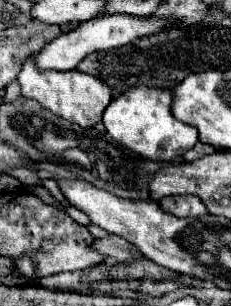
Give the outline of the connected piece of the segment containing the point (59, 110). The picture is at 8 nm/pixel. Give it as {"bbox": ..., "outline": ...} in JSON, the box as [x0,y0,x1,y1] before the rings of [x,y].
{"bbox":[17,58,111,128],"outline":[[[27,58],[23,62],[23,70],[17,76],[23,96],[25,98],[33,98],[37,100],[43,108],[51,110],[53,114],[65,118],[65,120],[73,120],[77,124],[81,124],[83,128],[91,128],[97,122],[101,122],[103,110],[109,106],[111,102],[111,92],[107,88],[105,82],[101,82],[99,78],[79,72],[79,70],[67,70],[67,72],[57,72],[57,70],[39,70],[35,66],[33,58]]]}

